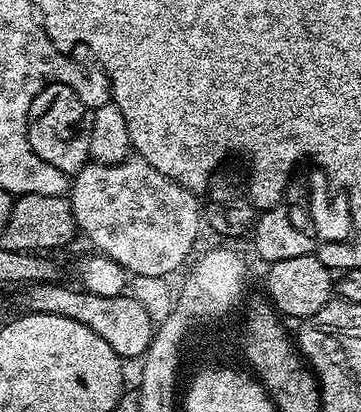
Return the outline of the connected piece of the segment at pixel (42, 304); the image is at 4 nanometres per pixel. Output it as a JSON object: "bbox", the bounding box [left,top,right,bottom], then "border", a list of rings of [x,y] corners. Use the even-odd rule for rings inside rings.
{"bbox":[25,281,155,361],"border":[[[58,281],[54,283],[35,283],[28,288],[29,291],[25,295],[25,303],[30,312],[38,315],[54,315],[55,317],[71,317],[71,321],[79,321],[79,325],[87,325],[87,329],[91,329],[91,333],[99,333],[99,337],[103,337],[103,341],[107,341],[107,345],[111,345],[111,349],[115,349],[122,361],[140,360],[145,350],[151,345],[153,333],[155,330],[154,316],[147,313],[147,309],[143,309],[143,305],[139,305],[139,301],[135,301],[135,297],[128,293],[122,293],[115,297],[99,297],[98,294],[91,293],[84,289],[75,291],[71,287],[64,287],[64,282]]]}

